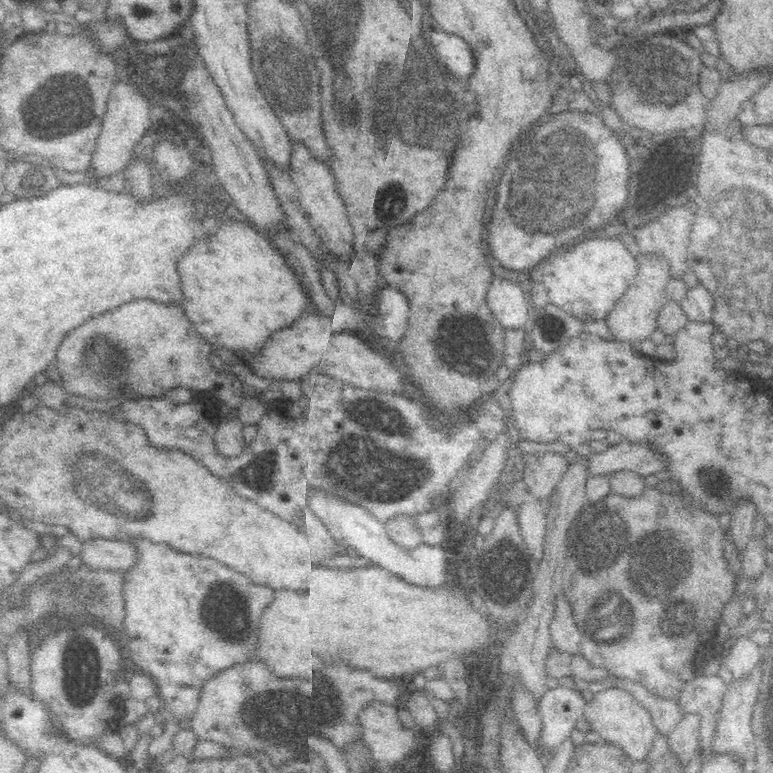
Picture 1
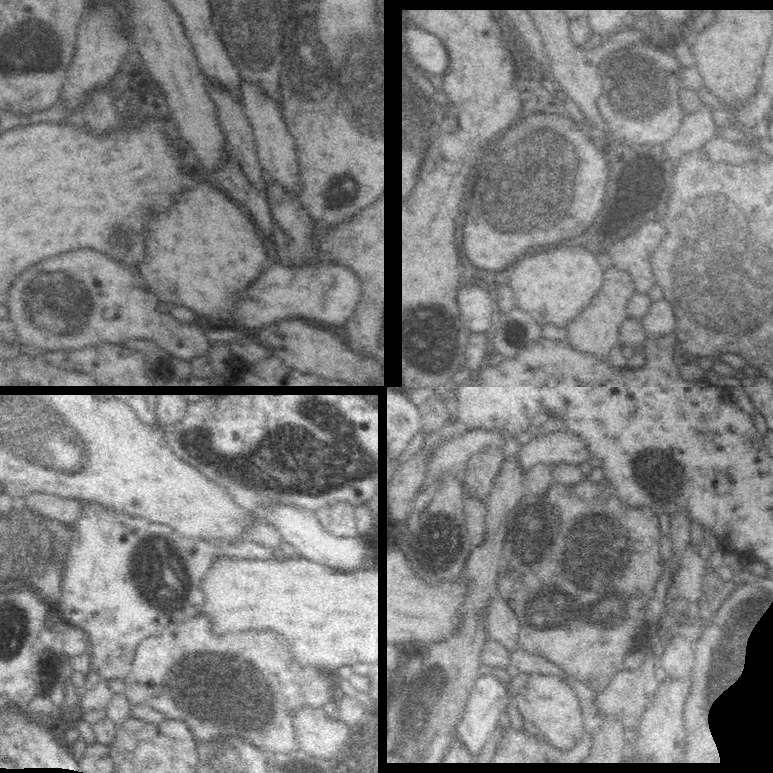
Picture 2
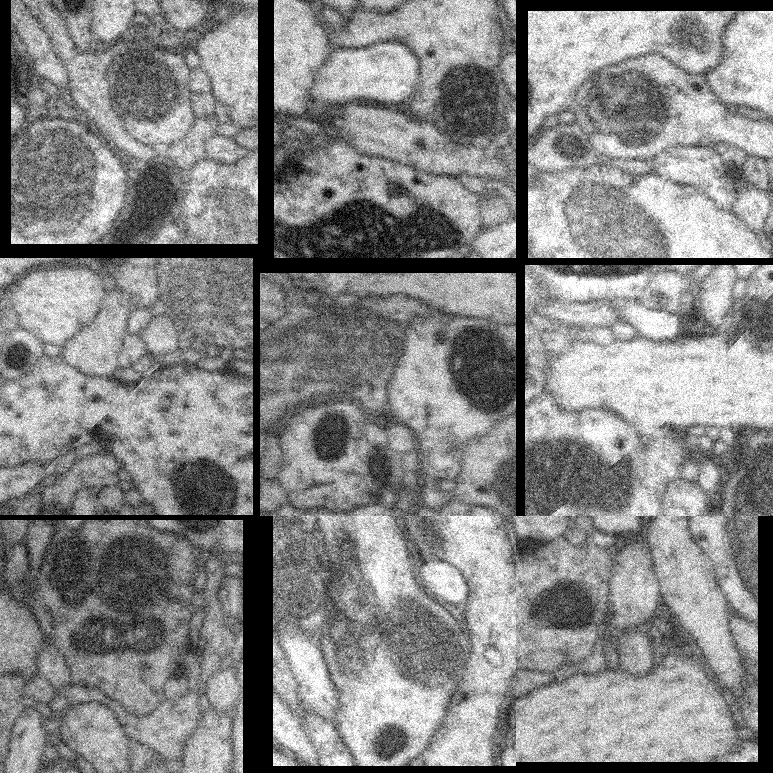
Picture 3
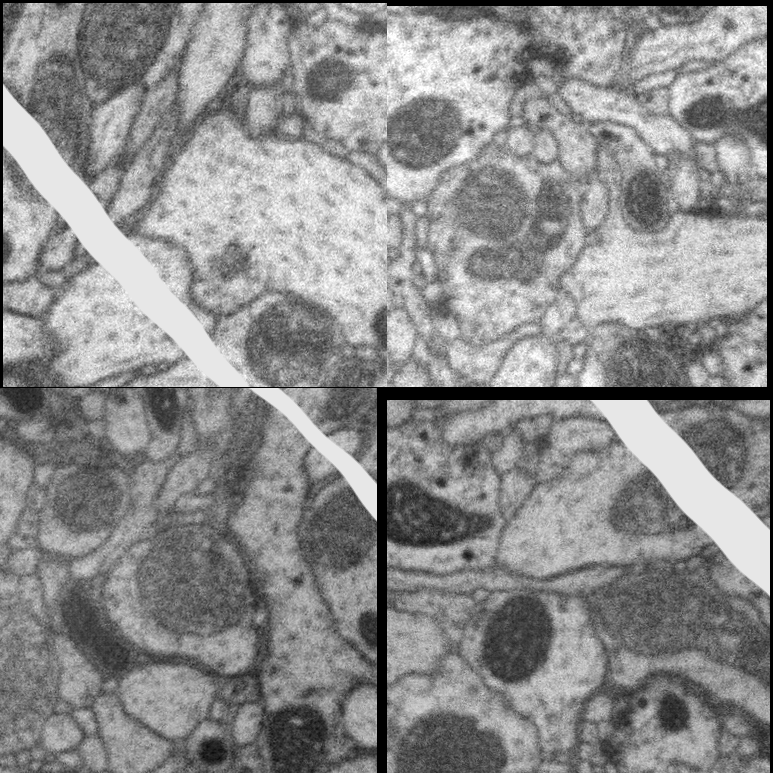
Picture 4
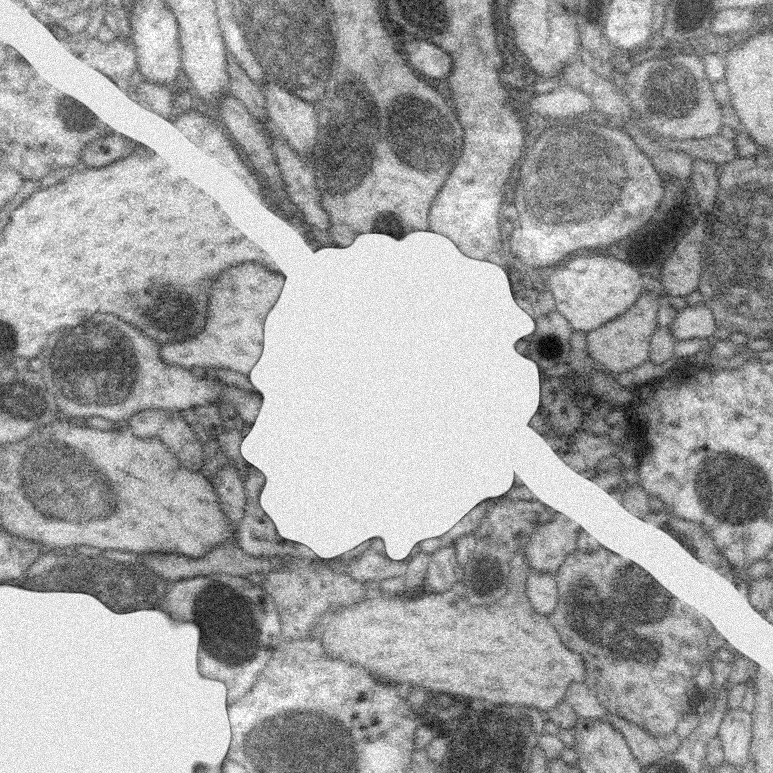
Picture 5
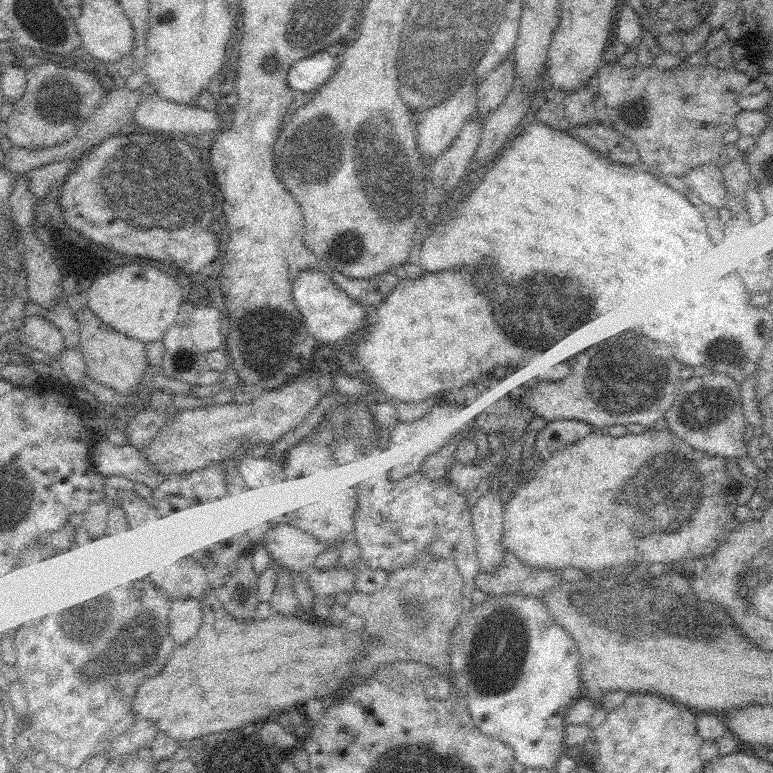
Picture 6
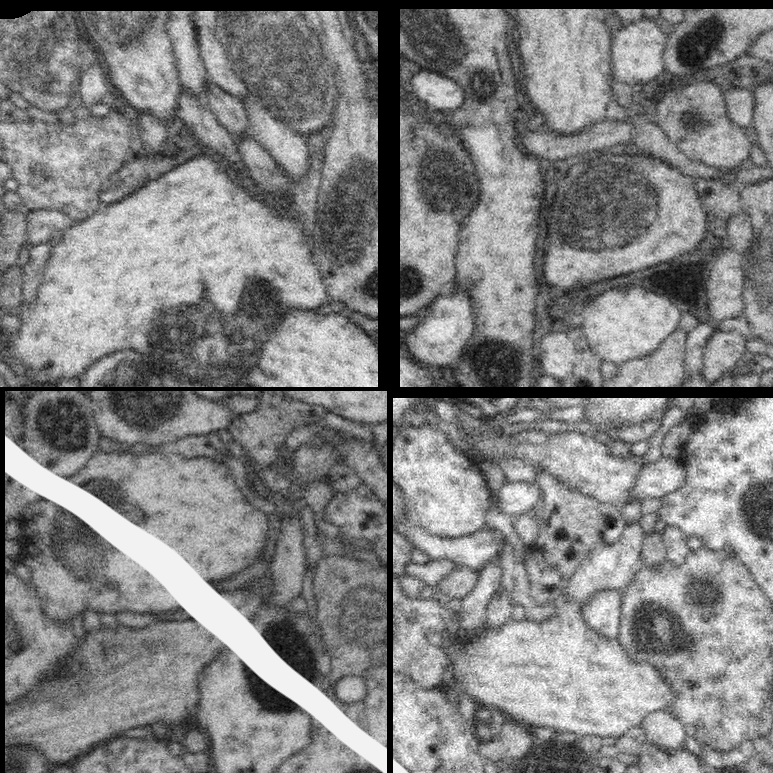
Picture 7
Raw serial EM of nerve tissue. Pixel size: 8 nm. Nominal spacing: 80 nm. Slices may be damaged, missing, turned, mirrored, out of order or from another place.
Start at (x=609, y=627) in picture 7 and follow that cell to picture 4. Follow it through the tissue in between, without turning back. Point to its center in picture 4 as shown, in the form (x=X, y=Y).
(x=595, y=203)

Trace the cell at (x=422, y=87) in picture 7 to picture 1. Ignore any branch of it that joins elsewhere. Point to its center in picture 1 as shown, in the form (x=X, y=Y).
(x=457, y=55)

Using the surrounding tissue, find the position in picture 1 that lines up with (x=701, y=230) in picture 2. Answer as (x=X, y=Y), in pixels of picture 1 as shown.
(x=731, y=219)

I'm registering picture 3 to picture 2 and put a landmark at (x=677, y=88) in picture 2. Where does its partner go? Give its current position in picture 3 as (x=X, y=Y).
(x=186, y=85)

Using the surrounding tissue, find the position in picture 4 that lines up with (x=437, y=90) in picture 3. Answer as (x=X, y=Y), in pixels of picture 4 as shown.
(x=326, y=735)

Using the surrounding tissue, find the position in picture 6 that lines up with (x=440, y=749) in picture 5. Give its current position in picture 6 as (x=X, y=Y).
(x=287, y=770)

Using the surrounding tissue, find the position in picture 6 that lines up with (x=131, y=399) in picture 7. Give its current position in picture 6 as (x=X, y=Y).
(x=640, y=384)

